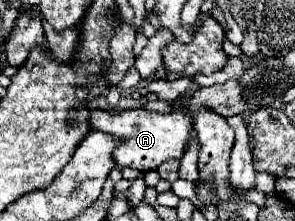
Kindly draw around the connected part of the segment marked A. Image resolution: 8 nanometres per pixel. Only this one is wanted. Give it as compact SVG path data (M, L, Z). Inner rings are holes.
M145 109L133 111L91 111L91 129L99 129L121 139L115 149L115 161L121 167L133 167L141 173L157 169L167 159L181 161L193 131L193 119L185 113L151 113Z

